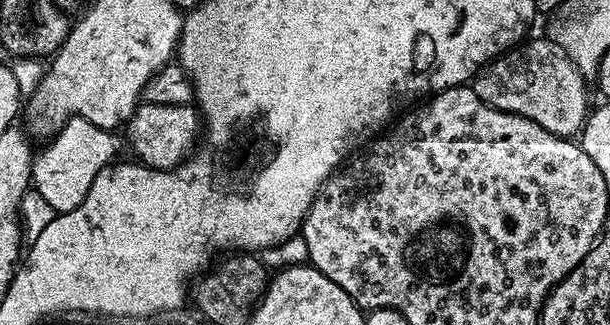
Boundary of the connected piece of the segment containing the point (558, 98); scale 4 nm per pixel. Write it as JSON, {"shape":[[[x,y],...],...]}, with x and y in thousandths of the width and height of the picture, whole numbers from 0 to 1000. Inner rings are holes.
{"shape":[[[900,114],[864,117],[808,185],[775,246],[777,280],[800,326],[879,372],[898,409],[941,422],[961,388],[970,314],[961,295],[962,246],[944,212],[925,151]]]}

